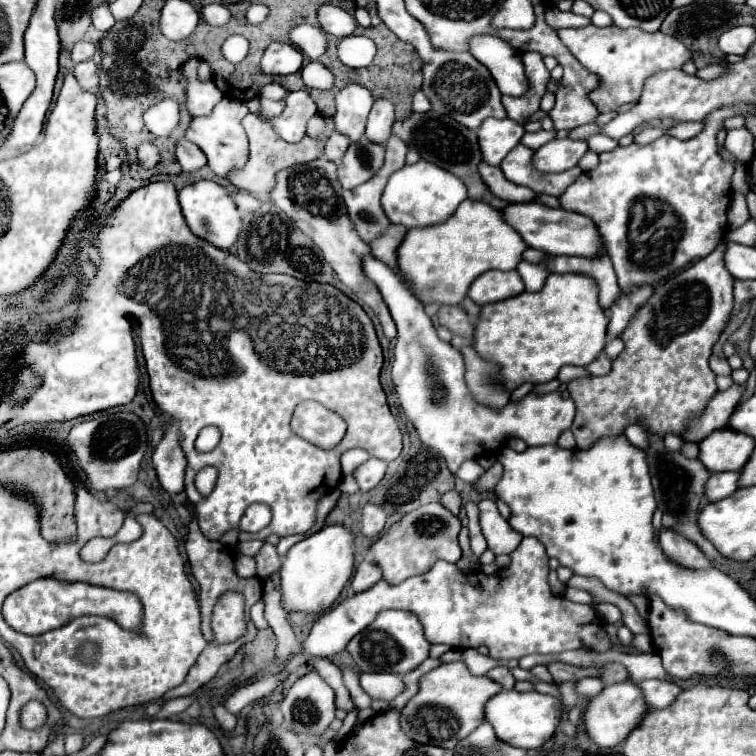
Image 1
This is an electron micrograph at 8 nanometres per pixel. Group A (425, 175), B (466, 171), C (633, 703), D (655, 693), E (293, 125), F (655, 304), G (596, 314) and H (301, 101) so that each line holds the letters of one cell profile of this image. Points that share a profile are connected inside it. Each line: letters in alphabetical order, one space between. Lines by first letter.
A
B
C
D
E H
F
G

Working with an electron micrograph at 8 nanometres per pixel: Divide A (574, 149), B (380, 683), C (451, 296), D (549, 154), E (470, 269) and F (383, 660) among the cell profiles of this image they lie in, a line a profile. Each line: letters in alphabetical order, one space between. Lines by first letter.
A D
B
C E
F

